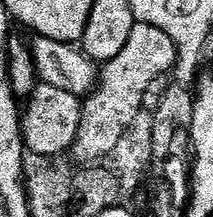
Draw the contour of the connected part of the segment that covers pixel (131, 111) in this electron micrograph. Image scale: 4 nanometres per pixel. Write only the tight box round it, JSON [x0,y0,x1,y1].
[73,22,175,165]

